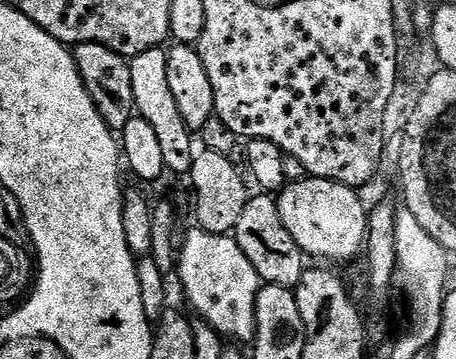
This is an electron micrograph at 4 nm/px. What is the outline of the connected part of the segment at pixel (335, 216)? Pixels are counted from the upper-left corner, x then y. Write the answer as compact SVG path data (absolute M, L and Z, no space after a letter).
M312 176L303 177L300 181L290 181L277 196L279 205L279 217L282 218L283 225L290 232L290 237L298 242L307 256L318 257L320 261L332 259L334 261L348 261L354 258L359 252L363 252L367 244L368 237L368 216L367 206L364 207L355 188L342 185L332 179L314 178Z

